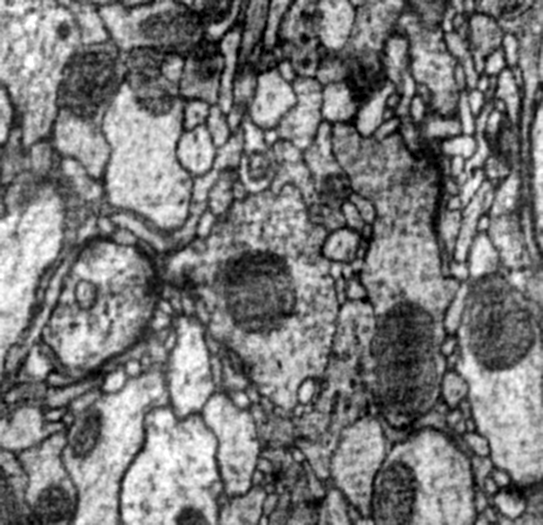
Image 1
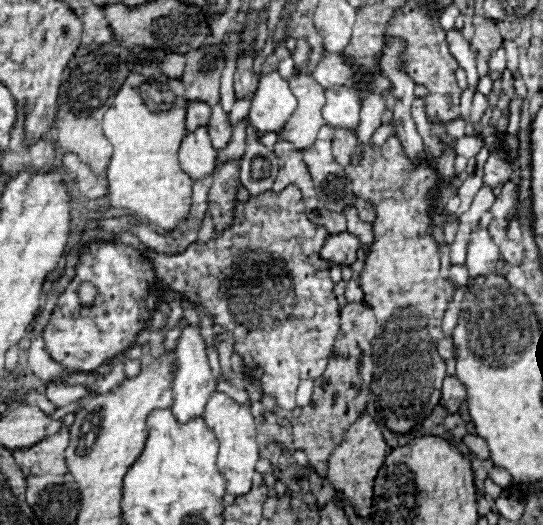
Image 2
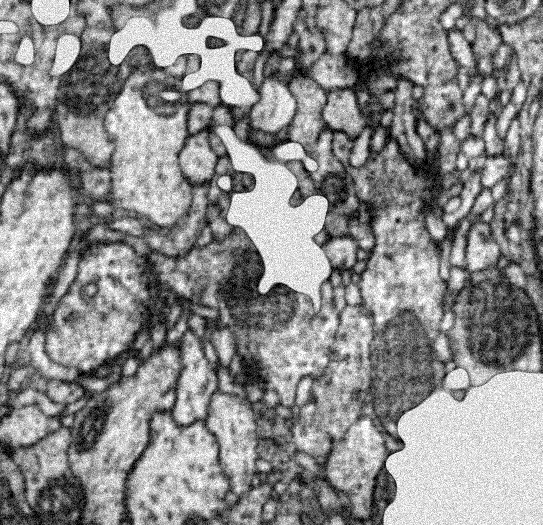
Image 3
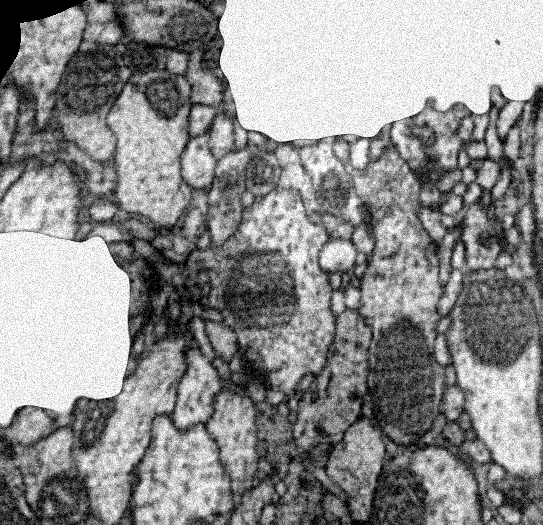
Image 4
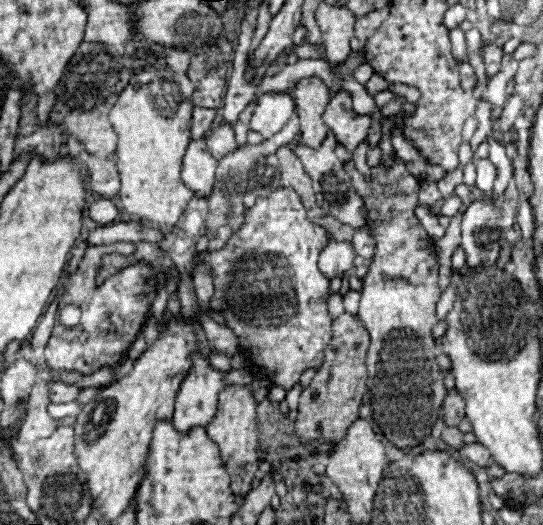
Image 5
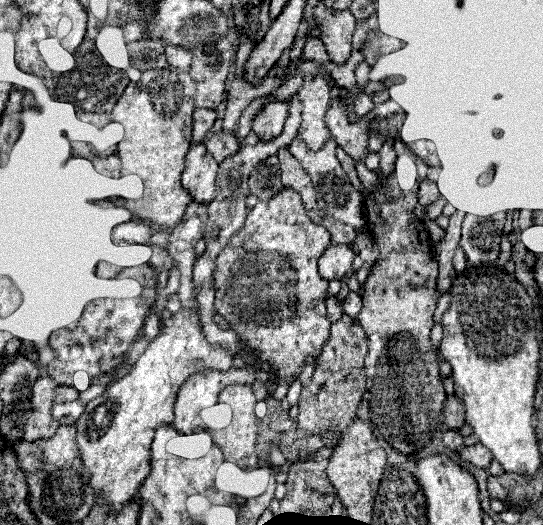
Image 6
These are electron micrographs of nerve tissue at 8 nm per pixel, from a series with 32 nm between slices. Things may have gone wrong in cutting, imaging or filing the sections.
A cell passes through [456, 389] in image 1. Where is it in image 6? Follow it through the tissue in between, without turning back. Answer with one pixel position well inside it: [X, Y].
[454, 411]

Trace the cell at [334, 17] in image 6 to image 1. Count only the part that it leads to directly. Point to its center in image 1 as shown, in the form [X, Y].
[333, 20]

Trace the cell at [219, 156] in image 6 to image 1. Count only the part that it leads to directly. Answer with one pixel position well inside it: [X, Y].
[217, 125]

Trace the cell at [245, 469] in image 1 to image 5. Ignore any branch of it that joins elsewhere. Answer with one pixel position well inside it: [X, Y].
[234, 429]

